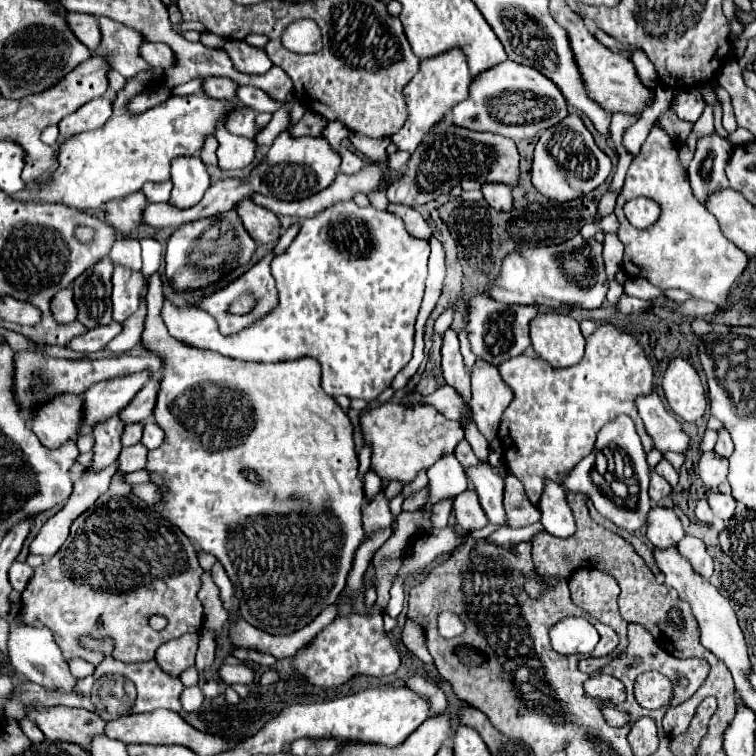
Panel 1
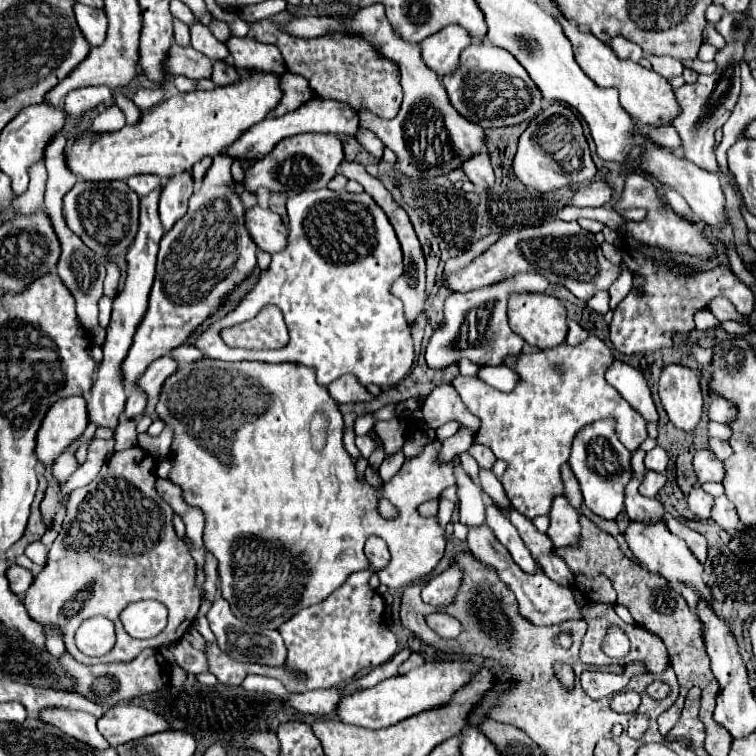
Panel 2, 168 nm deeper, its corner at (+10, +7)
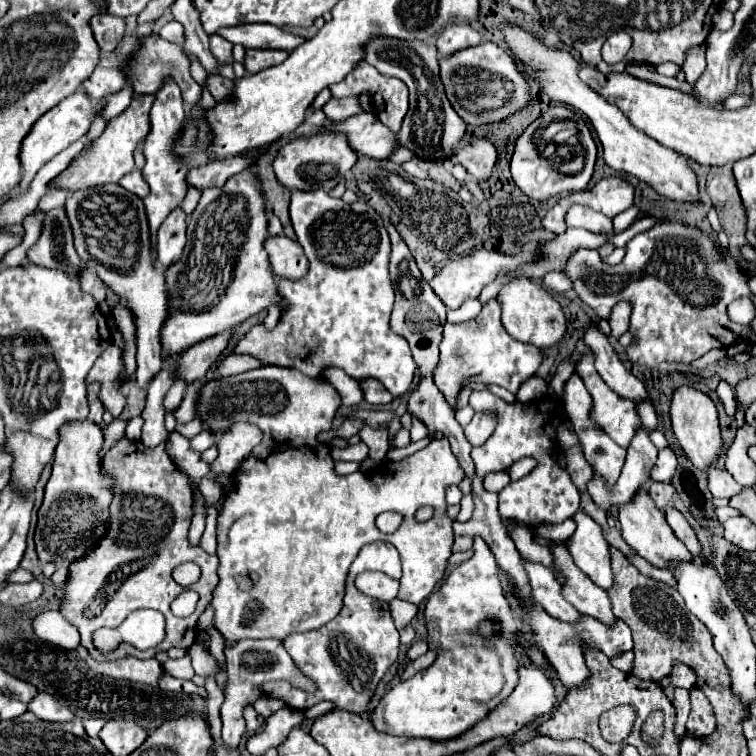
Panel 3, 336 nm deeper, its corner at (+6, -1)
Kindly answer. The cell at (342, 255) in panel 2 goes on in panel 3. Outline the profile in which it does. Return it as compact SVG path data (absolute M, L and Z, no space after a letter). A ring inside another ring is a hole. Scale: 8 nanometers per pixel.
M316 189L308 193L294 191L290 201L290 217L298 237L298 243L304 247L304 253L310 261L310 269L302 279L284 279L276 281L280 297L284 301L284 313L274 329L266 329L264 323L258 323L248 329L248 333L236 341L234 355L250 355L266 365L292 367L300 373L324 381L326 369L342 369L350 377L378 379L394 397L404 395L410 389L414 379L416 361L410 355L408 341L390 329L390 313L394 303L394 287L388 271L390 263L390 237L384 227L382 217L364 201L344 203L342 199L330 197L326 191Z

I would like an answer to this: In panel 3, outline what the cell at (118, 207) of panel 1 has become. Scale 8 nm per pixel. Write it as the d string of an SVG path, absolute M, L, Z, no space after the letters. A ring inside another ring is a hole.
M118 183L78 189L66 199L66 215L74 231L74 245L80 259L94 269L102 281L126 301L136 315L136 383L148 389L154 375L162 369L160 361L160 325L168 315L168 297L164 289L164 271L156 269L150 257L150 231L144 203L134 193L128 193Z

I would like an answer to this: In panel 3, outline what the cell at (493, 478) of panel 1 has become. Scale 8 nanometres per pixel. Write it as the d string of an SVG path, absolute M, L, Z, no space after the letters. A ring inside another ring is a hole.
M522 557L522 567L530 579L530 587L532 587L532 597L536 599L536 603L540 607L544 607L552 617L560 619L560 621L578 621L580 613L576 611L576 607L572 607L560 593L560 583L556 581L556 575L544 567L542 563L530 561Z

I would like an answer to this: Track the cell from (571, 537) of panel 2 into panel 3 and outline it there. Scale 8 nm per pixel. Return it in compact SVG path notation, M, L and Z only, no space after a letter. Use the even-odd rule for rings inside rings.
M578 511L572 515L576 529L566 541L566 547L574 563L602 589L612 587L612 569L608 543L602 537L602 529L586 513Z

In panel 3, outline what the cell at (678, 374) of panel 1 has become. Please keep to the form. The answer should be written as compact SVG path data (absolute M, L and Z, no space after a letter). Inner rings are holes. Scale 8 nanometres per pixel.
M682 385L672 395L670 419L672 419L674 435L680 441L684 453L690 457L690 461L702 471L712 467L716 463L716 457L718 457L718 451L722 445L720 427L718 427L718 413L716 413L714 401L706 393L694 389L690 385Z

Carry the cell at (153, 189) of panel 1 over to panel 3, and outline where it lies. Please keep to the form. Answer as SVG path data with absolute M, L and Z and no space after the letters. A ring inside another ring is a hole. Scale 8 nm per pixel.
M134 169L132 173L124 175L124 177L120 179L120 185L122 185L124 189L128 189L128 191L136 193L140 199L144 199L144 197L150 193L148 183L144 181L144 177L142 177L142 171L140 171L140 169Z

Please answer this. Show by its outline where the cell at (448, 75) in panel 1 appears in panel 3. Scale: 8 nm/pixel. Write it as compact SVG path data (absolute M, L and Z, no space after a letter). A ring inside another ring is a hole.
M448 25L448 29L444 29L444 33L438 37L438 43L436 43L438 53L442 57L450 57L456 51L462 51L474 45L480 45L480 35L468 25Z

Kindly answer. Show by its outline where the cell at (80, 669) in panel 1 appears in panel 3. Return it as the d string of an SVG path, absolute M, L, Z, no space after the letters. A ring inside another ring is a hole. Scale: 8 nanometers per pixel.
M44 611L36 615L36 619L32 621L32 629L42 641L50 641L52 645L64 649L76 649L80 645L78 631L68 621L64 621L58 611Z

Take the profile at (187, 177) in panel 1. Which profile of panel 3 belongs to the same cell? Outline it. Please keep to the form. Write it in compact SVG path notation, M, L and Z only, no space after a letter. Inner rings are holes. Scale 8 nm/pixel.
M176 207L158 229L158 261L168 267L176 257L180 257L186 243L186 213L182 207Z

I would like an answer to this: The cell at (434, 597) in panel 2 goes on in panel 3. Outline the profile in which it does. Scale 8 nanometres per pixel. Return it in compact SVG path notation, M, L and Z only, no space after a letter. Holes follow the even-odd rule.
M474 535L474 557L458 565L442 583L440 589L432 591L426 599L424 619L428 627L428 647L436 651L436 661L410 677L408 681L400 681L396 687L392 687L376 705L376 709L370 713L372 727L380 733L390 735L408 735L408 737L430 737L430 739L452 739L460 733L468 731L476 721L484 719L488 711L492 711L504 697L508 697L508 691L516 685L516 639L514 631L520 626L508 605L502 587L496 575L496 559L492 557L492 551L486 547L486 541L482 541L480 535ZM482 619L494 619L498 626L499 635L492 641L484 641L478 637L476 629Z

